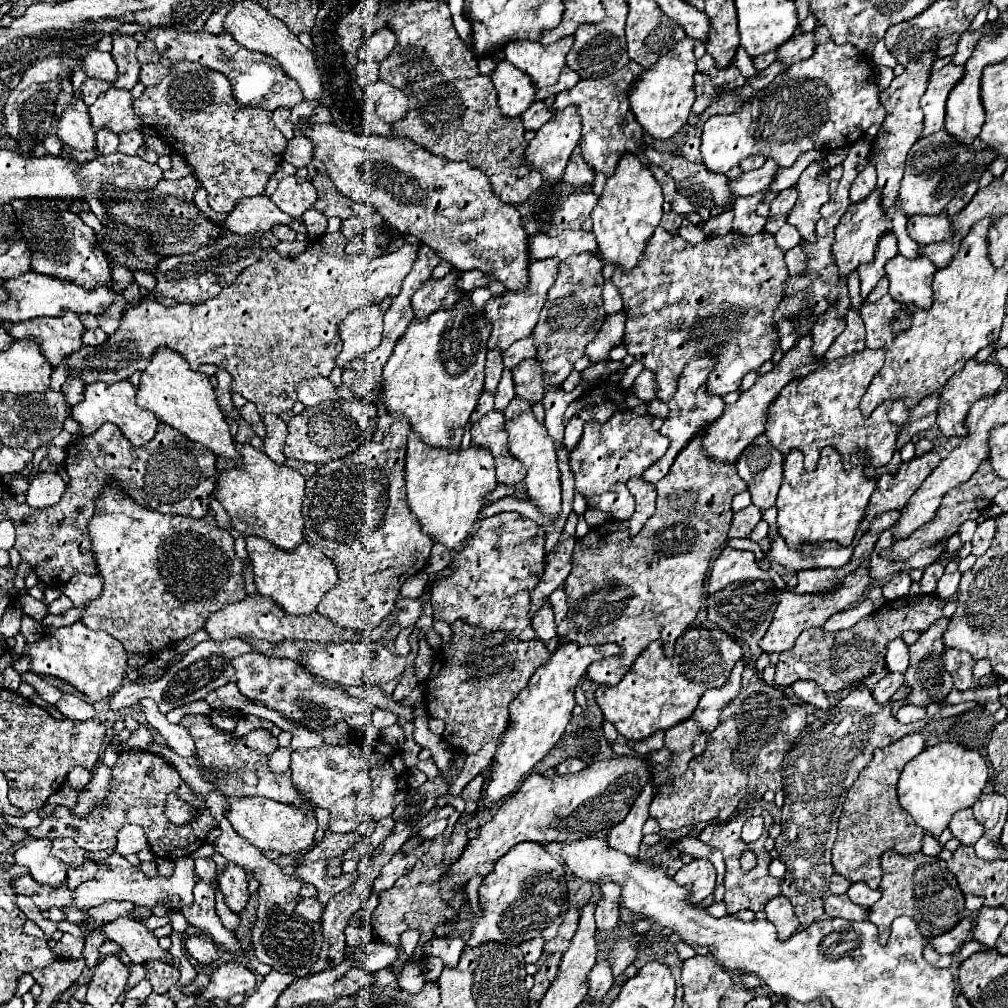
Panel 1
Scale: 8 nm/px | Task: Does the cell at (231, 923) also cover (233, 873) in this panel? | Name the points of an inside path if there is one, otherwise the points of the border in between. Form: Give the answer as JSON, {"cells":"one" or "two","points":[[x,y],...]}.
{"cells":"two","points":[[218,890],[222,892],[224,903],[226,903],[226,905],[234,913],[238,914]]}

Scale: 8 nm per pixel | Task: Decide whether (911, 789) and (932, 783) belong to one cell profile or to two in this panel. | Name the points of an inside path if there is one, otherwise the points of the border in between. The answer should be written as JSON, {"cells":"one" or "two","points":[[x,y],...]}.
{"cells":"one","points":[[921,789]]}

